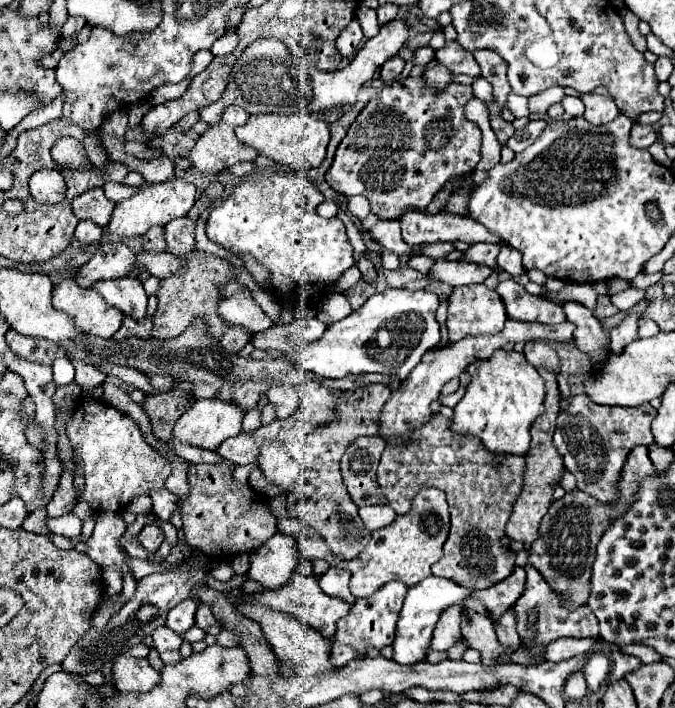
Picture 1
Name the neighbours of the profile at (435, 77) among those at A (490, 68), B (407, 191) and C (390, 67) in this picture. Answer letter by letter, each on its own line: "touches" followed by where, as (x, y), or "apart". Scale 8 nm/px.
A: apart
B: touches (432, 88)
C: apart

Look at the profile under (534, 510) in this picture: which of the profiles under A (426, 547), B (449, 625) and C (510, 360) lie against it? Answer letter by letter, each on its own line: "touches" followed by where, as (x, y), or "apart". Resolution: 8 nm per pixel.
A: apart
B: apart
C: touches (539, 414)

